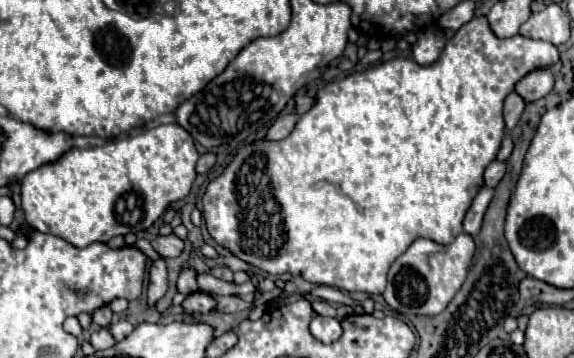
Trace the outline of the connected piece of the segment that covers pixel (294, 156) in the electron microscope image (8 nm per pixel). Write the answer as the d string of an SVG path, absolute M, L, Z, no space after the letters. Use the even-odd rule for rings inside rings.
M474 17L472 21L468 21L454 33L454 37L446 43L438 61L432 65L424 67L424 65L418 65L414 59L396 57L396 59L378 63L363 71L353 72L352 75L347 75L339 81L328 83L326 87L322 87L318 91L316 105L298 119L294 131L286 139L282 139L282 141L258 139L250 145L244 145L236 153L232 163L224 169L224 173L220 177L216 177L214 181L210 181L210 185L206 187L206 193L202 197L202 205L204 205L202 215L204 215L206 229L218 245L224 245L236 257L244 259L246 263L262 269L270 275L290 273L294 277L302 277L316 285L330 285L330 287L338 287L344 291L382 293L386 287L386 273L388 273L390 265L396 261L396 257L400 257L410 247L410 243L414 239L426 237L440 245L448 245L448 243L452 243L452 239L456 239L456 235L462 233L462 219L464 219L472 199L476 197L478 189L484 185L484 169L490 161L496 159L500 141L504 137L504 121L502 121L504 97L514 91L514 85L524 75L528 75L530 71L536 71L536 69L548 69L556 61L558 61L558 49L552 43L540 41L540 39L528 39L522 35L500 39L490 29L486 17ZM256 151L260 151L266 157L264 169L256 167L256 161L254 161Z

